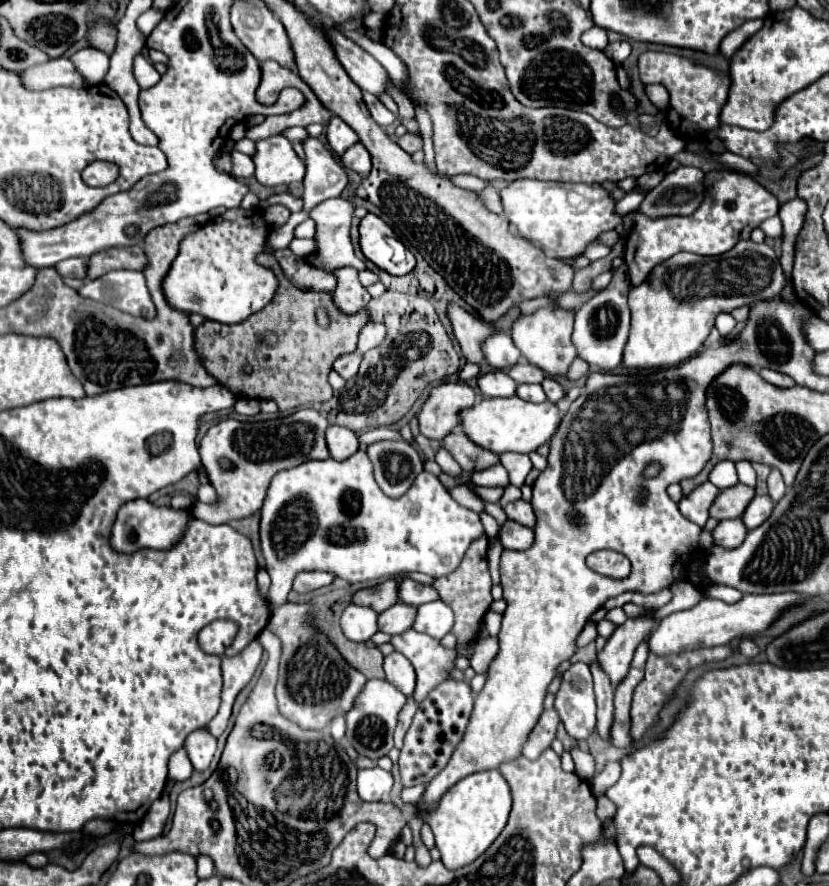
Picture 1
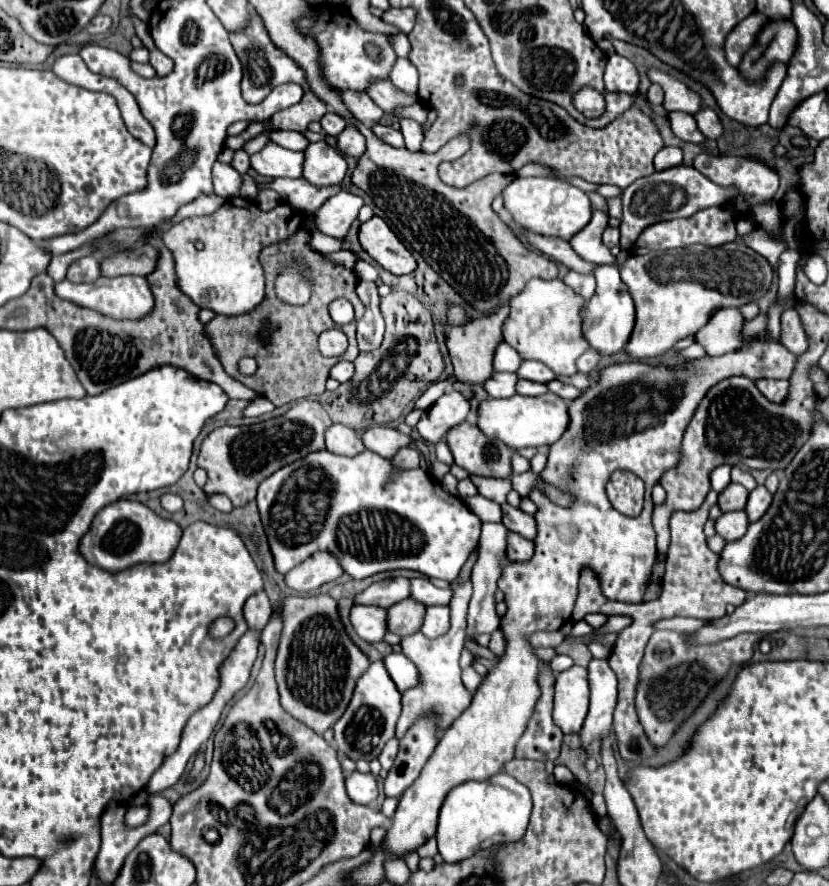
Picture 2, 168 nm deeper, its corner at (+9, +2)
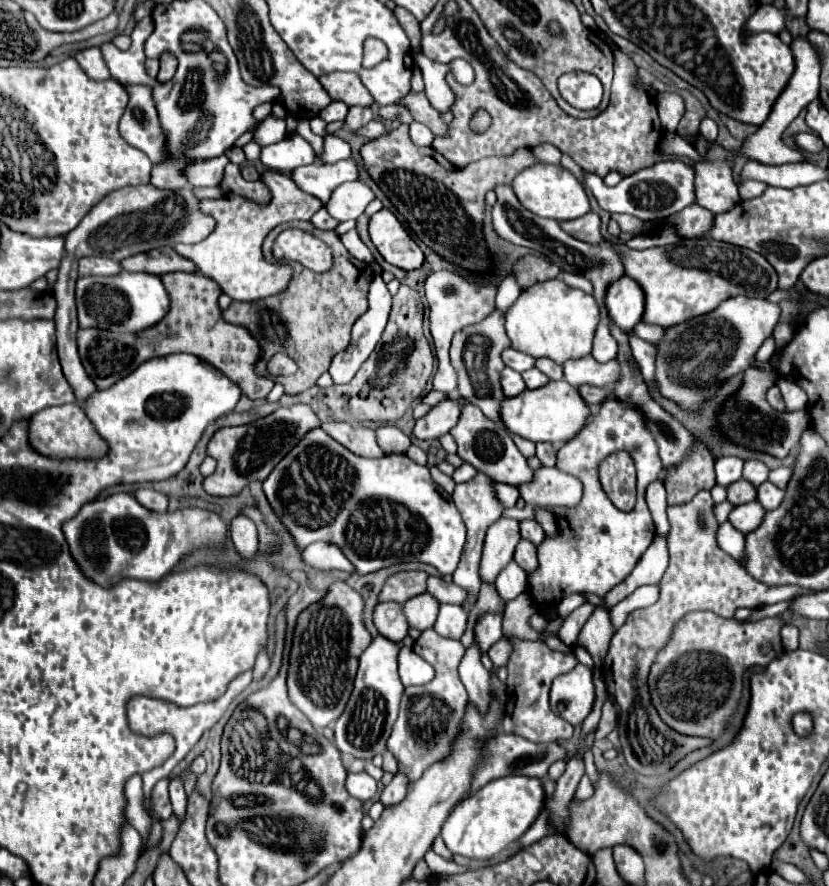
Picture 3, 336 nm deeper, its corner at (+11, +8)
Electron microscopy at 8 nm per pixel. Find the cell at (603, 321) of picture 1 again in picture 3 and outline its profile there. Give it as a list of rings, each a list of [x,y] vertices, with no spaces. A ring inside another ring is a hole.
[[[629,276],[613,282],[607,290],[605,304],[609,316],[623,332],[631,332],[633,326],[643,318],[645,310],[645,294],[643,288]]]

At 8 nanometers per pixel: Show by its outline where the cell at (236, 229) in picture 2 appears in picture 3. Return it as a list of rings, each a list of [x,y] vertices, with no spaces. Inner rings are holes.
[[[265,170],[261,180],[271,192],[269,204],[257,204],[257,202],[253,202],[245,196],[233,194],[233,192],[229,192],[217,200],[205,198],[205,200],[201,200],[201,210],[211,214],[217,220],[215,232],[211,232],[207,236],[207,240],[199,242],[199,244],[193,244],[193,246],[177,244],[175,246],[177,254],[195,262],[197,270],[203,276],[213,278],[223,288],[223,292],[229,294],[233,300],[243,300],[243,302],[253,302],[253,300],[281,294],[293,276],[293,268],[289,264],[269,264],[263,258],[261,244],[263,244],[265,236],[275,226],[279,226],[283,222],[311,220],[311,216],[319,208],[323,208],[323,202],[317,200],[315,196],[303,192],[291,180],[289,174],[283,174],[277,170]]]

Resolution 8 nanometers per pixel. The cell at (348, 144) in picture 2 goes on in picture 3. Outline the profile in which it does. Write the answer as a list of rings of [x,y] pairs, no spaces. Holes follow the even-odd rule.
[[[353,106],[349,108],[349,114],[345,118],[345,128],[355,132],[357,128],[365,126],[369,120],[373,120],[373,110],[371,108],[361,108],[361,106]]]

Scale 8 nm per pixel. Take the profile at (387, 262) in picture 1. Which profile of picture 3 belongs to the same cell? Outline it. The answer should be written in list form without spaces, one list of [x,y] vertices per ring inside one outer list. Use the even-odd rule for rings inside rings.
[[[383,208],[381,212],[371,216],[369,234],[371,242],[389,264],[403,270],[421,268],[425,260],[423,250],[411,240],[405,226],[389,208]]]

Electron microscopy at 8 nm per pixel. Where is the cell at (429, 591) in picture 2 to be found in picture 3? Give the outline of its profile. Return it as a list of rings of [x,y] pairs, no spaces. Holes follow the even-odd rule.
[[[431,576],[427,580],[427,592],[433,594],[441,604],[463,604],[467,602],[467,590],[459,590],[453,582],[445,582],[443,578]]]

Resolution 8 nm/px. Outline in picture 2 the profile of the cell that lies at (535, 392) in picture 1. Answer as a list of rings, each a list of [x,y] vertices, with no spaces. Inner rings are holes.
[[[519,380],[517,392],[523,396],[541,396],[547,392],[547,386],[539,384],[539,382],[531,382],[531,380]]]

